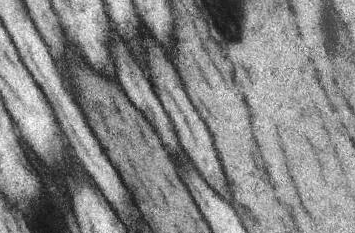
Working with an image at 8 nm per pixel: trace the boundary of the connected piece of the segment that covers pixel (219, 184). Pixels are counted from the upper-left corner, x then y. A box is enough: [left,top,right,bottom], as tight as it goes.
[141,25,231,203]

